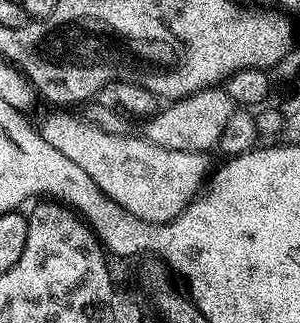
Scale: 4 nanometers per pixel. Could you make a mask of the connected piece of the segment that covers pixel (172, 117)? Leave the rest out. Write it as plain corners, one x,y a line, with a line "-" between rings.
224,88
200,90
194,94
188,94
185,98
170,101
168,104
162,105
152,116
146,117
144,119
145,130
143,130
143,137
151,144
159,144
159,148
167,148
175,152
205,154
209,152
212,146
213,149
220,147
223,128
227,128
227,122
231,120
234,111
235,104
231,100
231,96
227,96

